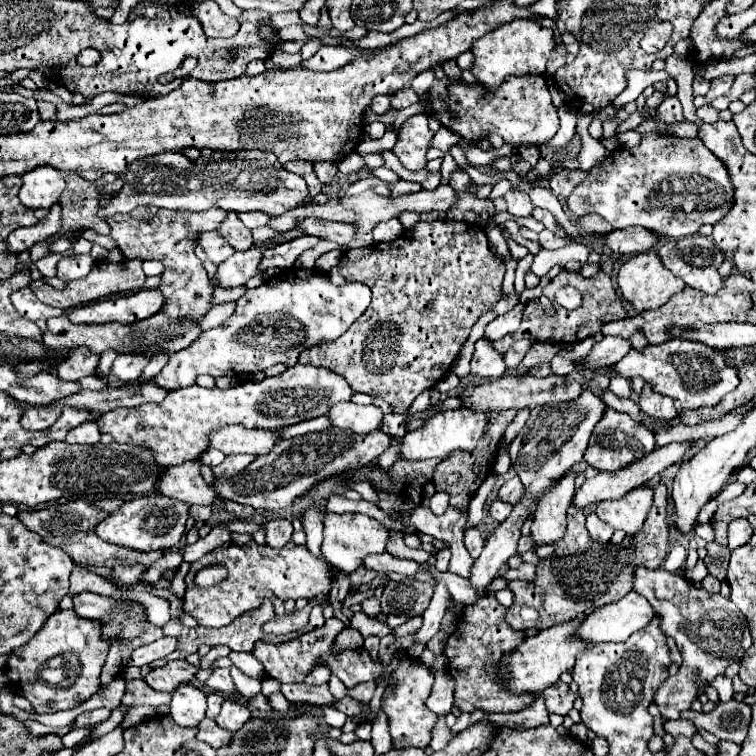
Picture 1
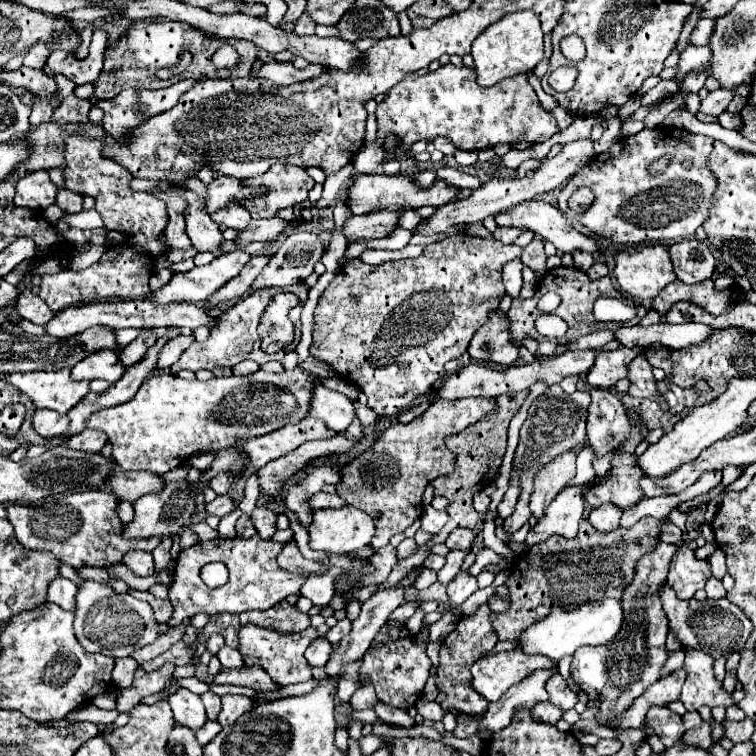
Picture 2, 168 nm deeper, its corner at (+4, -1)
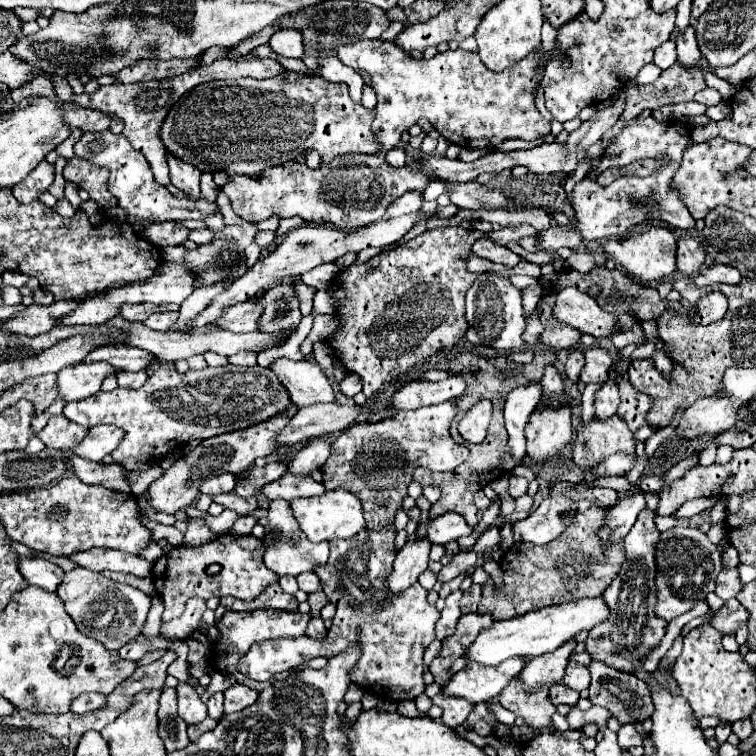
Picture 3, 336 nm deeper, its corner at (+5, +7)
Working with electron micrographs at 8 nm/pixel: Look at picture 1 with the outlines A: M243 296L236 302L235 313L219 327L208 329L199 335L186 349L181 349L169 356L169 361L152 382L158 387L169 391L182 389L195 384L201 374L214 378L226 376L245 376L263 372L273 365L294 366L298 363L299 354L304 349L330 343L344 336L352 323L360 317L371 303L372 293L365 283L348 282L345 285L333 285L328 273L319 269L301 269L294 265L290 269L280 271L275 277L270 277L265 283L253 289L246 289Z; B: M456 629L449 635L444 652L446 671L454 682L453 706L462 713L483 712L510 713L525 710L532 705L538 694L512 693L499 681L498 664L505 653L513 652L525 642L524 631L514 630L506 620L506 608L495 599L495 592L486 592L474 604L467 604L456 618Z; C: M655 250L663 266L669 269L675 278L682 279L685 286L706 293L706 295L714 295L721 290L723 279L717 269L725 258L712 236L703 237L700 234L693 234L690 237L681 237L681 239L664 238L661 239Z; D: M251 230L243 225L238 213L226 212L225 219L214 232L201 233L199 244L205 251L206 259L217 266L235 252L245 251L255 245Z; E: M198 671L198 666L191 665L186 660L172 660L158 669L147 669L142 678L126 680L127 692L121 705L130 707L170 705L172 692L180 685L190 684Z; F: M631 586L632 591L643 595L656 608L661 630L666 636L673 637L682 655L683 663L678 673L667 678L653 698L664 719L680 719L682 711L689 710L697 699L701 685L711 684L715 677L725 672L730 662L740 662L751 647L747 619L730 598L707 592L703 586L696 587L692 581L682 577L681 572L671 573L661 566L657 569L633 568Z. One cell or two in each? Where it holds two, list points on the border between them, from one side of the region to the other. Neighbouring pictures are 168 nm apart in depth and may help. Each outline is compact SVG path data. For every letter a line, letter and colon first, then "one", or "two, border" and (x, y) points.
A: one
B: one
C: one
D: two, border (214, 232), (217, 232), (224, 238), (236, 251)
E: two, border (143, 677), (155, 690), (168, 691), (171, 694)
F: one

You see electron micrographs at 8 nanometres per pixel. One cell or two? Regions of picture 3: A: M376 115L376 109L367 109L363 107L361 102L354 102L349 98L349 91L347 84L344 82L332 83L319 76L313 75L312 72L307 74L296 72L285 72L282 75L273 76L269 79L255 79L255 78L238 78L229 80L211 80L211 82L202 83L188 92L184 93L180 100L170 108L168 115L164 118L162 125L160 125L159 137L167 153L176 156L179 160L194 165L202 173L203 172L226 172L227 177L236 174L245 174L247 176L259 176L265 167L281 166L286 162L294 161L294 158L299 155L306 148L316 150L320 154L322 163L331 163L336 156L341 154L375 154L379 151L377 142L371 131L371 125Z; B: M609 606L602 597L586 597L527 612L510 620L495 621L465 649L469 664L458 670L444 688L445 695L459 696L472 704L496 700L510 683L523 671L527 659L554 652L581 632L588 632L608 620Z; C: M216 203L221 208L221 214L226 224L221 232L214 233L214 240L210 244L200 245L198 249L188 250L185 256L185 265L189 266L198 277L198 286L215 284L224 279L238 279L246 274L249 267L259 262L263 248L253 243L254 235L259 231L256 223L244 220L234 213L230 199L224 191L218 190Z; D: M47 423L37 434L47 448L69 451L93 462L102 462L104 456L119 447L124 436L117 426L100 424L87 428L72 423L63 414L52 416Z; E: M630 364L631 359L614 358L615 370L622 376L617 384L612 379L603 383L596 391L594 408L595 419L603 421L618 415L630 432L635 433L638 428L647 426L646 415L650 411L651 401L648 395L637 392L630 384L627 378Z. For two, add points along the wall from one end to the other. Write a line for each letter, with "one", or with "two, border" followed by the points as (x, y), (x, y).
A: one
B: two, border (526, 659), (513, 656), (495, 665), (470, 661)
C: two, border (252, 243), (243, 251), (245, 263), (249, 266)
D: two, border (88, 428), (86, 434), (70, 452)
E: two, border (617, 384), (620, 400), (616, 411), (617, 414)

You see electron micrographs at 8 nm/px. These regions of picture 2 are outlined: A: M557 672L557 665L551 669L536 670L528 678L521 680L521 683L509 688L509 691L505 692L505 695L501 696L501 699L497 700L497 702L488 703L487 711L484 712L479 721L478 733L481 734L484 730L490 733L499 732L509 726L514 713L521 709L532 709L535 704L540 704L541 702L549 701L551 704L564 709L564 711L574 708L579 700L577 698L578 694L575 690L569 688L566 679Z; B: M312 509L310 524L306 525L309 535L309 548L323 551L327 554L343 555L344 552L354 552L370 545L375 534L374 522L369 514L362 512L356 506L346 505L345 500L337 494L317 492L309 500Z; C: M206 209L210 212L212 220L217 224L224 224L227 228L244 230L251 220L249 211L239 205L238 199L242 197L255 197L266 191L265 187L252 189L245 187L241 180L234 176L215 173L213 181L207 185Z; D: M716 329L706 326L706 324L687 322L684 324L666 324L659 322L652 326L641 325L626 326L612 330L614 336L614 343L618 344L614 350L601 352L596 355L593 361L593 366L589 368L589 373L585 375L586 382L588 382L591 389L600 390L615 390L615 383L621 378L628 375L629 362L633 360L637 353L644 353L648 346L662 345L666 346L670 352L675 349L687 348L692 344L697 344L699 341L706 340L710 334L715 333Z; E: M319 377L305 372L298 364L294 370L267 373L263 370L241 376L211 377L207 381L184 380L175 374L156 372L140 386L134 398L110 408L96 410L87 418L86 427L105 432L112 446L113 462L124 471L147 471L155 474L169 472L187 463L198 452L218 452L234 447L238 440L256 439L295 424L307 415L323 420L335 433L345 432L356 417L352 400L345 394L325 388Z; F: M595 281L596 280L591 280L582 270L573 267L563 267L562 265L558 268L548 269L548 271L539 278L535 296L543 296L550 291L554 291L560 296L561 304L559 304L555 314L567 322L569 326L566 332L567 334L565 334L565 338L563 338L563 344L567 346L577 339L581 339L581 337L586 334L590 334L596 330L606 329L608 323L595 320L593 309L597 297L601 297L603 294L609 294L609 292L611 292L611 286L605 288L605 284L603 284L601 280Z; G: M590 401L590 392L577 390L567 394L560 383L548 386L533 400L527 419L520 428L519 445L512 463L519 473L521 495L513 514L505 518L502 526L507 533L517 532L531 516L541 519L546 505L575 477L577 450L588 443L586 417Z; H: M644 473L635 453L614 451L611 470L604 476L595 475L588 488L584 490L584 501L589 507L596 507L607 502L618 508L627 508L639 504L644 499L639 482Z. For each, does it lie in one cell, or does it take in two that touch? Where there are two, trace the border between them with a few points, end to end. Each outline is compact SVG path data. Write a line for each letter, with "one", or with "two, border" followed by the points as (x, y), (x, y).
A: two, border (557, 674), (553, 675), (545, 684), (548, 700)
B: two, border (346, 505), (335, 508), (312, 509)
C: two, border (236, 202), (230, 202), (226, 206), (210, 213)
D: two, border (618, 347), (643, 347), (645, 349)
E: two, border (320, 382), (313, 386), (309, 395), (308, 414)
F: one
G: two, border (576, 450), (569, 448), (554, 456), (533, 474), (528, 499), (532, 515)
H: one

